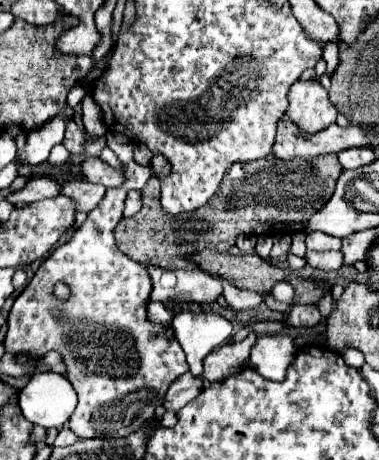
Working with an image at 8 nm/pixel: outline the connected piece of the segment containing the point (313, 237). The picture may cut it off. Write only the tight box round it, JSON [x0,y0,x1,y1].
[306,231,340,251]

